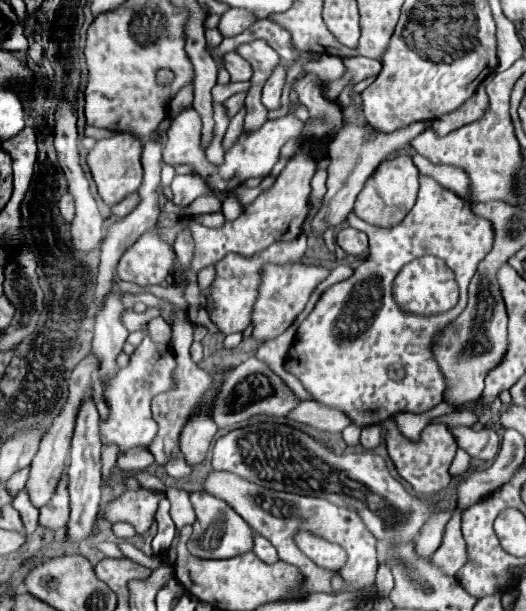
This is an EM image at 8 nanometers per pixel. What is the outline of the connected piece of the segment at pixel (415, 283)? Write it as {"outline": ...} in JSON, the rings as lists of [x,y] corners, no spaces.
{"outline":[[[422,256],[406,264],[392,282],[392,290],[394,300],[402,308],[402,312],[414,312],[418,316],[442,314],[458,304],[458,284],[454,280],[454,272],[436,256]]]}

